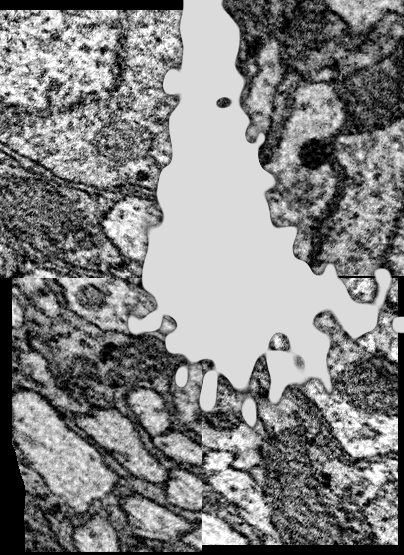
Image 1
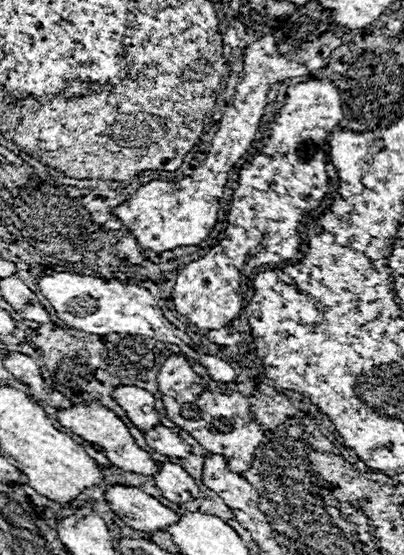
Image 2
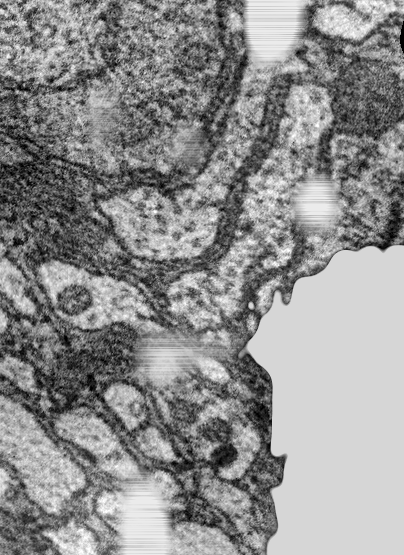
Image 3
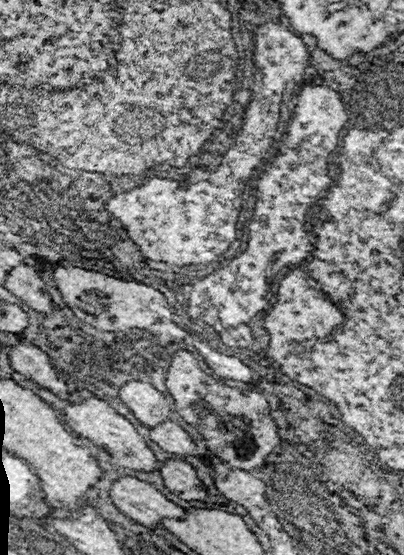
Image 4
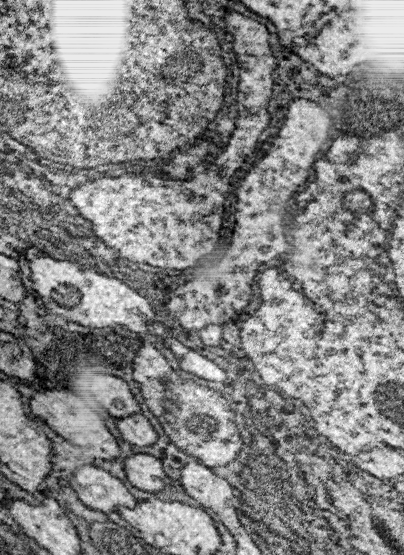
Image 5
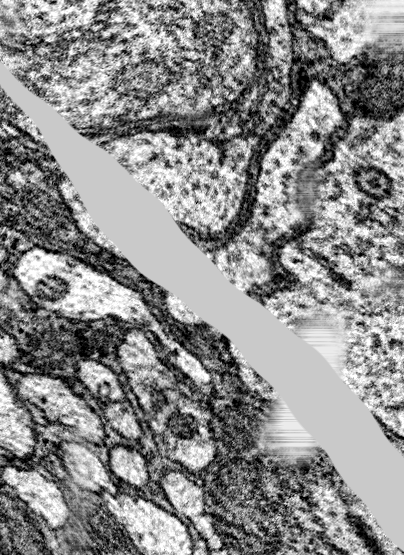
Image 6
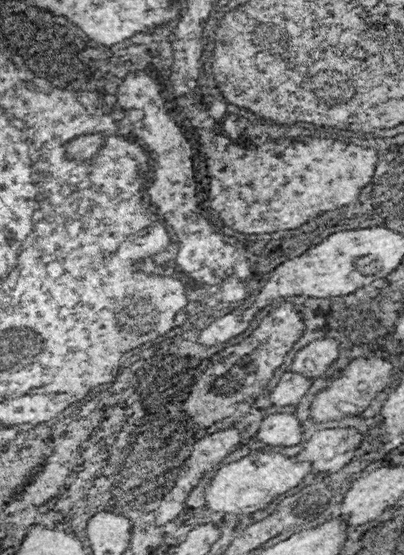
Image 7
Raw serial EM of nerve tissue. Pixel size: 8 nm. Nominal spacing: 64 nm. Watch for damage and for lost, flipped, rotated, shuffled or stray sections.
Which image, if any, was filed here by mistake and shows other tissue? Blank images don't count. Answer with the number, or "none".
none

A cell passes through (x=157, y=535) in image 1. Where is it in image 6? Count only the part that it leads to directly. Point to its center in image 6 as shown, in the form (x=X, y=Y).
(x=86, y=469)

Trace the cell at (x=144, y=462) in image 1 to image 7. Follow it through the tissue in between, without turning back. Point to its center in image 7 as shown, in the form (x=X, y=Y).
(x=363, y=379)

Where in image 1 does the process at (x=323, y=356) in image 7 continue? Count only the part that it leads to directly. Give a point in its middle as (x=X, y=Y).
(x=148, y=405)

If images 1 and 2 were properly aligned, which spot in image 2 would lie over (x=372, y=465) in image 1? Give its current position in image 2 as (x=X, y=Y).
(x=385, y=477)

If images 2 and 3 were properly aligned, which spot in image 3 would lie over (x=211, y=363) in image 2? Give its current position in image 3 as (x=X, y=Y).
(x=207, y=362)

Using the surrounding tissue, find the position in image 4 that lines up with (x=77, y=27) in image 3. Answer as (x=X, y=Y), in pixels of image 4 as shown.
(x=89, y=29)

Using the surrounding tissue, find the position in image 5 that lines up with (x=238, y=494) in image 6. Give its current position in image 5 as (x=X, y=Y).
(x=262, y=492)

